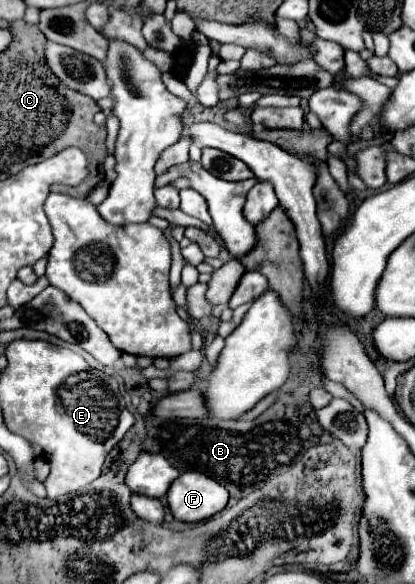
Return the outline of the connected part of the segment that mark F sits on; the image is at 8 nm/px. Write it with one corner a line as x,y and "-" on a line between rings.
183,472
169,488
169,510
177,520
199,522
211,518
227,506
227,490
213,478
199,472

